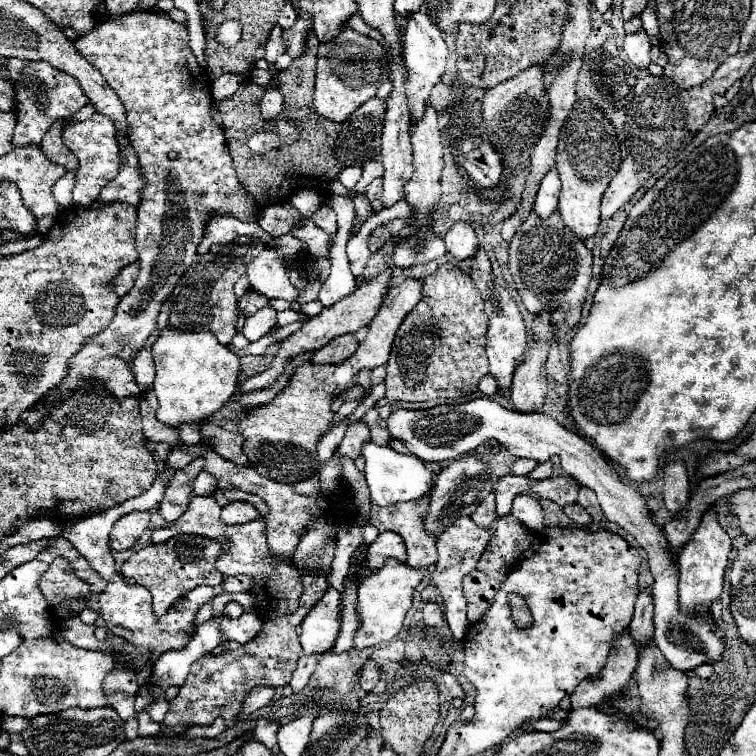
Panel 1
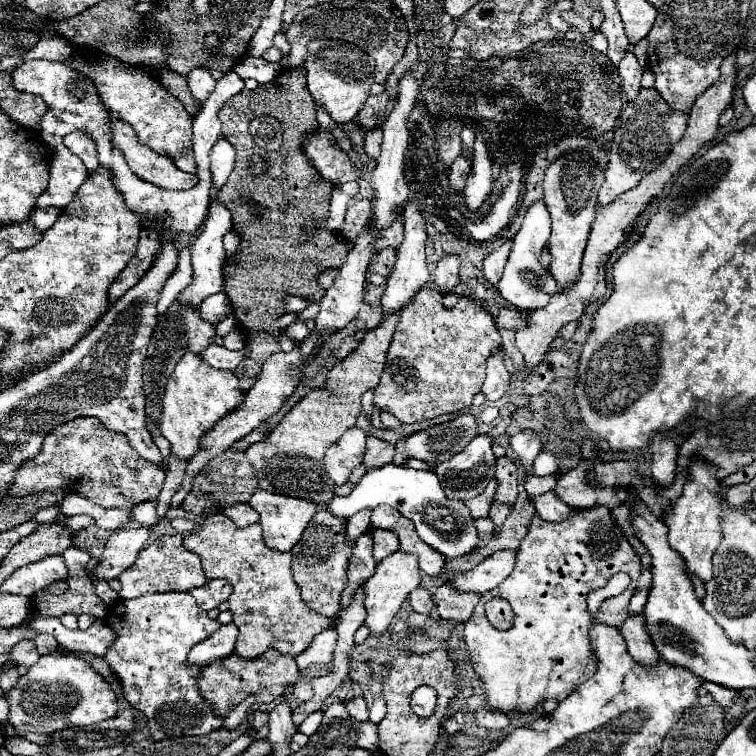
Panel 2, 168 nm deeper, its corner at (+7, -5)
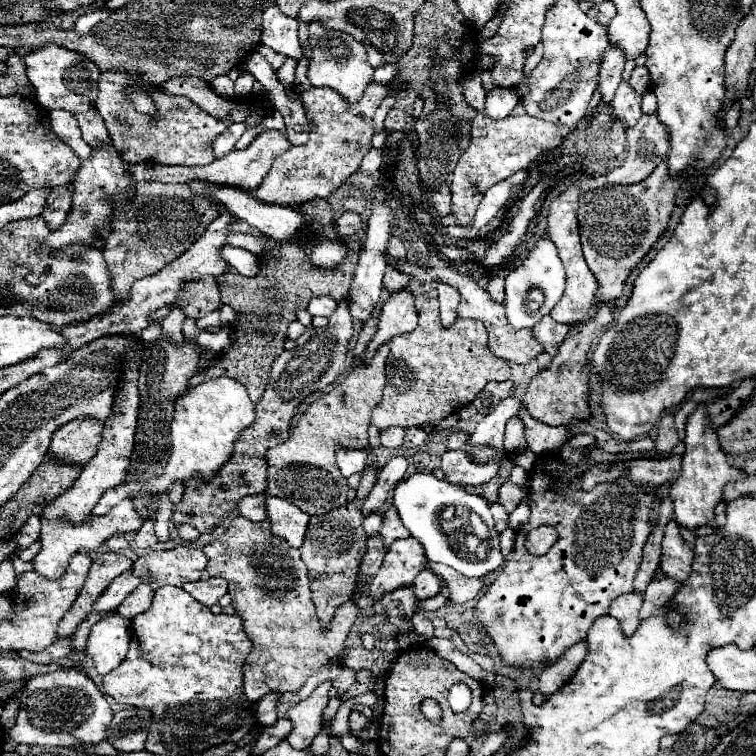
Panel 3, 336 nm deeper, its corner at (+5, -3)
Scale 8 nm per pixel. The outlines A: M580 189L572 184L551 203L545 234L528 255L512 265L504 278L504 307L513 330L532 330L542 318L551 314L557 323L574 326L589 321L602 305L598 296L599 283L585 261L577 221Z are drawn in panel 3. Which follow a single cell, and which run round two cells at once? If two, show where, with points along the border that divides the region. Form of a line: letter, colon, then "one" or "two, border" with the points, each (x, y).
A: two, border (545, 233), (556, 248), (565, 272), (563, 294), (552, 307), (550, 313)

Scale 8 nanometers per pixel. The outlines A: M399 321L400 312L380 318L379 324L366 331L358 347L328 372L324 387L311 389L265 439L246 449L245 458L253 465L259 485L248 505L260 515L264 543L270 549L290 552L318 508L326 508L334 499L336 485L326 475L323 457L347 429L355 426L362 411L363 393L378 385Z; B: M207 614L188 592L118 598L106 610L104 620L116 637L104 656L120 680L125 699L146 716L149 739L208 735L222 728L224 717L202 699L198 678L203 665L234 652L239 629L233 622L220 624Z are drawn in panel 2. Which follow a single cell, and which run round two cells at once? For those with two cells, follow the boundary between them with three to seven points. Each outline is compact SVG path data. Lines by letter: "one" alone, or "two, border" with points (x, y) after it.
A: two, border (259, 488), (270, 492), (307, 498), (318, 507)
B: two, border (220, 624), (187, 653), (186, 661), (188, 663), (200, 663), (202, 665)

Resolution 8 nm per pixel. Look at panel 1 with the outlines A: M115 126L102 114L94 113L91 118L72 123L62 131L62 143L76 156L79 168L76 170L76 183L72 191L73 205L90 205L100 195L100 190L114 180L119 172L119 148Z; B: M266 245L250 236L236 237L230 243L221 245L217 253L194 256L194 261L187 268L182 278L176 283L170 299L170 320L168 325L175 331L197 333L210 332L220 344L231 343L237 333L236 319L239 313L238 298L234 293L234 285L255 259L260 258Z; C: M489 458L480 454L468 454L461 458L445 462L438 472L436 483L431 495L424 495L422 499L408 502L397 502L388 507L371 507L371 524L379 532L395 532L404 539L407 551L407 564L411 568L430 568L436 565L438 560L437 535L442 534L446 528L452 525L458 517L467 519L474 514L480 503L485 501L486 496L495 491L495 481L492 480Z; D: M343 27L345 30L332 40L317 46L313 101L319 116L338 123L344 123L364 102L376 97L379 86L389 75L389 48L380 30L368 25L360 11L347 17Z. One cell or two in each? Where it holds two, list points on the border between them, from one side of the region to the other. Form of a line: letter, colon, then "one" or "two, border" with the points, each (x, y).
A: one
B: one
C: two, border (428, 496), (428, 504), (424, 515), (424, 527), (436, 535)
D: two, border (345, 29), (350, 28), (373, 38), (387, 52)

